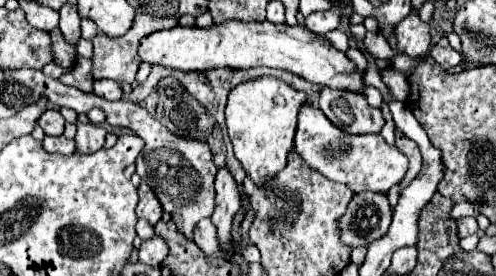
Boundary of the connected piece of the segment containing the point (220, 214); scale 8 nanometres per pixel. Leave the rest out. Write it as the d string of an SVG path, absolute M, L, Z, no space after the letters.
M228 166L218 170L214 186L216 186L216 210L212 214L212 222L218 228L222 246L232 252L230 230L232 230L232 220L234 220L236 212L240 210L240 190L238 190L238 184L236 184L234 176L230 174Z

